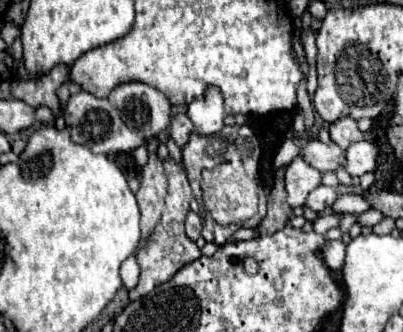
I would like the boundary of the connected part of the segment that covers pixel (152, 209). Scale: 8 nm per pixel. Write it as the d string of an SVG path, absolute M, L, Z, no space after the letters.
M150 154L148 164L142 168L140 190L136 192L138 206L142 212L142 236L150 236L160 220L164 208L164 196L168 190L168 180L164 172L164 162L158 154Z

